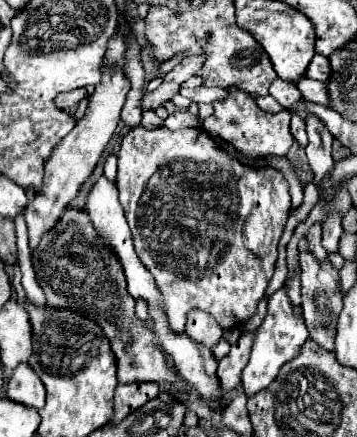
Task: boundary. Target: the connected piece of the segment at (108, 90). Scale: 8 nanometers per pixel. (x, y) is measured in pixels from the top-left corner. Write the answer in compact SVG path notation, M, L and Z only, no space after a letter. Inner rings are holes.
M120 17L120 29L118 35L110 41L108 45L108 53L106 53L106 69L102 73L102 83L96 87L94 95L90 97L90 105L86 109L86 115L76 123L76 127L62 139L62 145L58 145L54 149L54 153L50 155L50 159L46 161L46 173L44 173L44 185L42 189L38 189L34 201L30 201L26 205L26 223L28 223L28 235L30 235L30 249L38 247L40 237L52 229L56 225L56 221L60 219L64 207L76 197L80 185L92 175L100 155L104 153L110 137L116 131L116 125L120 121L120 111L124 105L124 99L130 91L130 83L124 79L124 71L122 71L122 55L124 55L124 25L122 25L122 17ZM110 67L118 67L114 73L110 73Z

